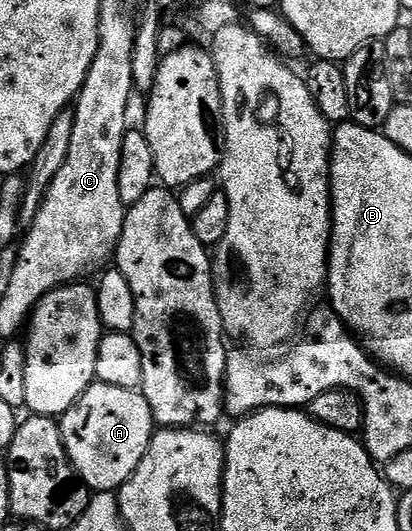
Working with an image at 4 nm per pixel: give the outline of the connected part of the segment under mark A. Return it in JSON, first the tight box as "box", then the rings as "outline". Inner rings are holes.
{"box":[59,383,155,493],"outline":[[[95,383],[59,418],[73,470],[90,491],[112,493],[131,479],[153,442],[155,422],[144,393]]]}

